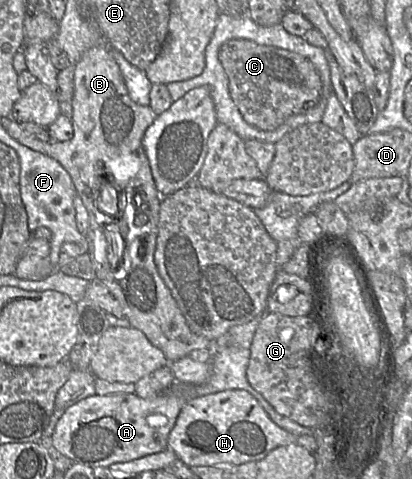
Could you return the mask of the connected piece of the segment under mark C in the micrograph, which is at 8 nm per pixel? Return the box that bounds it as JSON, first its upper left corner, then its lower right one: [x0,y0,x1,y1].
[218,39,323,131]

